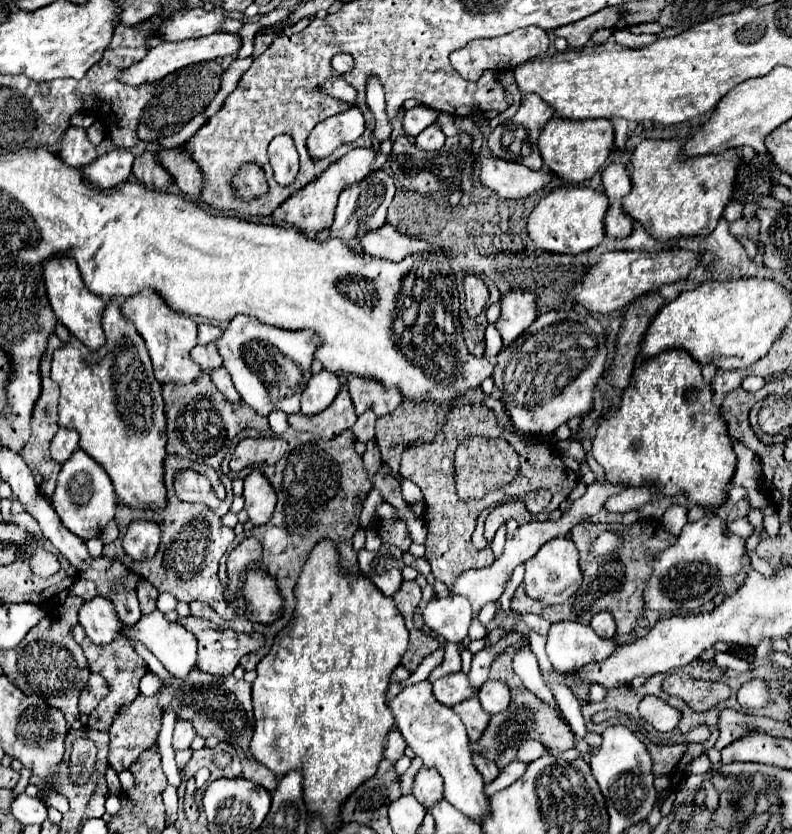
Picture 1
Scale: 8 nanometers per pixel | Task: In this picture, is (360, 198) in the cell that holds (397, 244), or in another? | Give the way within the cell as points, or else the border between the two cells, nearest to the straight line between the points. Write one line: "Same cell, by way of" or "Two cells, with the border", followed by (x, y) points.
Two cells, with the border (364, 253), (363, 247), (356, 239), (356, 235), (369, 230), (376, 230), (386, 223)

